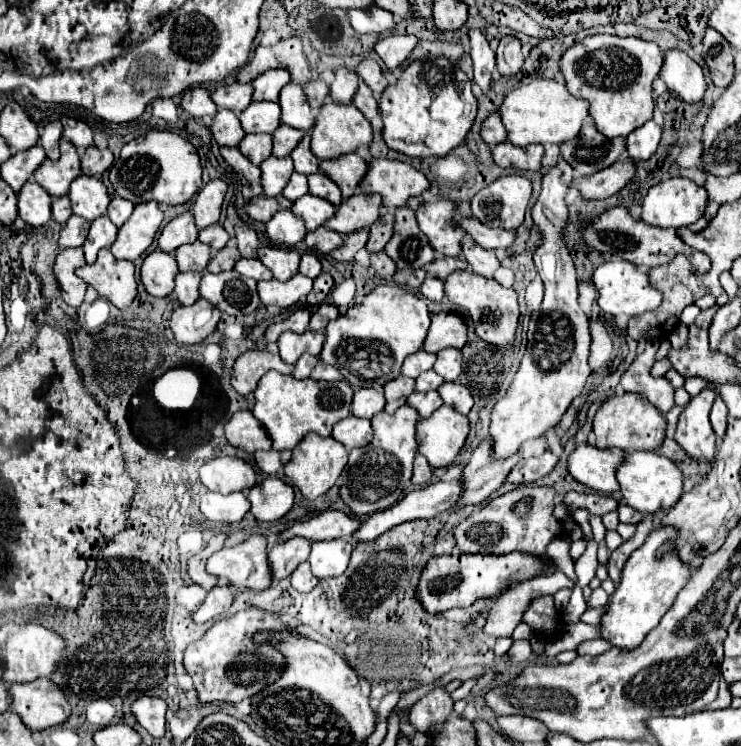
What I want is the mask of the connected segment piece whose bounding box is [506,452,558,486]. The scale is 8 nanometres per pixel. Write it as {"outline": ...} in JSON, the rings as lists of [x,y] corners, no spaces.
{"outline":[[[544,452],[538,458],[528,458],[528,460],[520,460],[508,474],[508,482],[510,484],[532,484],[536,480],[540,480],[542,476],[550,474],[552,468],[556,466],[558,458],[552,452]]]}

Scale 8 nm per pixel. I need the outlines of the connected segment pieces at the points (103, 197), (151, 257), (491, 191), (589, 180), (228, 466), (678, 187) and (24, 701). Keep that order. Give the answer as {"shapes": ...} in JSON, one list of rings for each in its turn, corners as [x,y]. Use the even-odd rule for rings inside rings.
{"shapes":[[[[78,176],[72,182],[68,196],[74,214],[90,222],[98,216],[104,216],[110,204],[110,196],[104,182],[100,178],[90,178],[90,176]]],[[[154,250],[144,258],[144,264],[140,268],[140,282],[144,284],[148,294],[164,298],[172,294],[176,274],[178,274],[176,258],[162,250]]],[[[510,174],[494,180],[472,198],[472,214],[490,228],[516,230],[524,222],[524,212],[532,194],[528,178]]],[[[618,160],[614,166],[608,166],[606,170],[600,170],[592,176],[586,178],[574,178],[572,188],[582,194],[584,200],[600,200],[600,198],[610,198],[616,192],[620,192],[634,176],[636,166],[632,160]]],[[[220,456],[200,468],[200,480],[212,492],[242,492],[256,484],[256,470],[242,458]]],[[[670,178],[652,186],[642,202],[642,220],[660,228],[694,224],[708,204],[702,186],[688,178]]],[[[38,678],[24,684],[10,684],[8,694],[12,700],[10,708],[30,730],[54,728],[60,722],[66,722],[70,716],[70,704],[66,696],[48,678]]]]}

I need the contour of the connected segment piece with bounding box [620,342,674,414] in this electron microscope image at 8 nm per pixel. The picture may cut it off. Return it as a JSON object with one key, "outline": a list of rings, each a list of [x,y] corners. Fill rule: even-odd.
{"outline":[[[646,342],[644,352],[636,356],[636,360],[630,364],[626,374],[622,376],[620,384],[626,392],[638,392],[646,396],[656,408],[662,410],[662,414],[666,414],[674,406],[674,388],[664,376],[654,378],[650,374],[656,350],[658,350],[656,342]]]}

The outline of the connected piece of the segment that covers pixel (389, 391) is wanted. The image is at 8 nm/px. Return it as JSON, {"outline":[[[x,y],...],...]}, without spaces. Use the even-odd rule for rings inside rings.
{"outline":[[[398,376],[394,378],[394,382],[388,382],[384,386],[384,394],[386,394],[386,412],[394,414],[402,404],[406,404],[406,398],[414,392],[414,378],[406,378],[406,376]]]}

